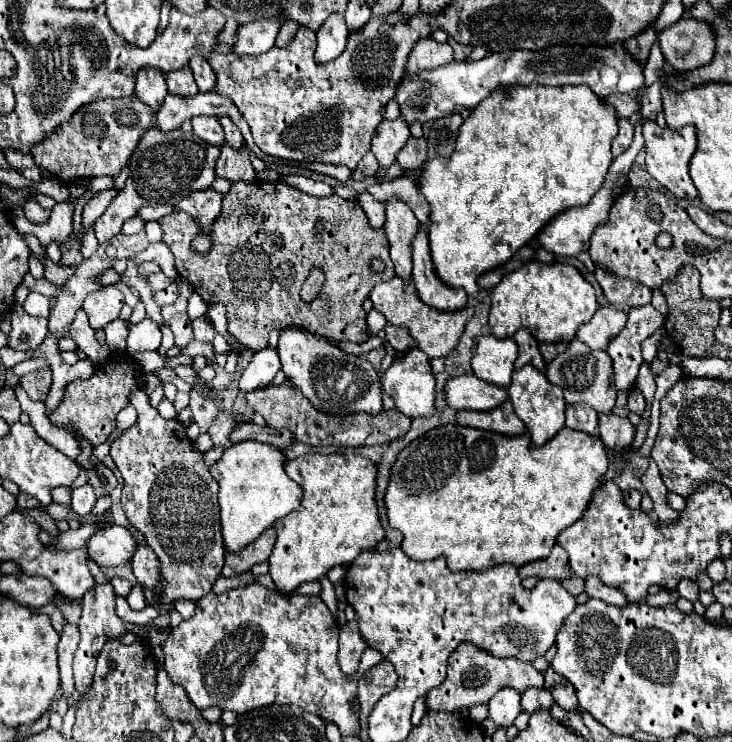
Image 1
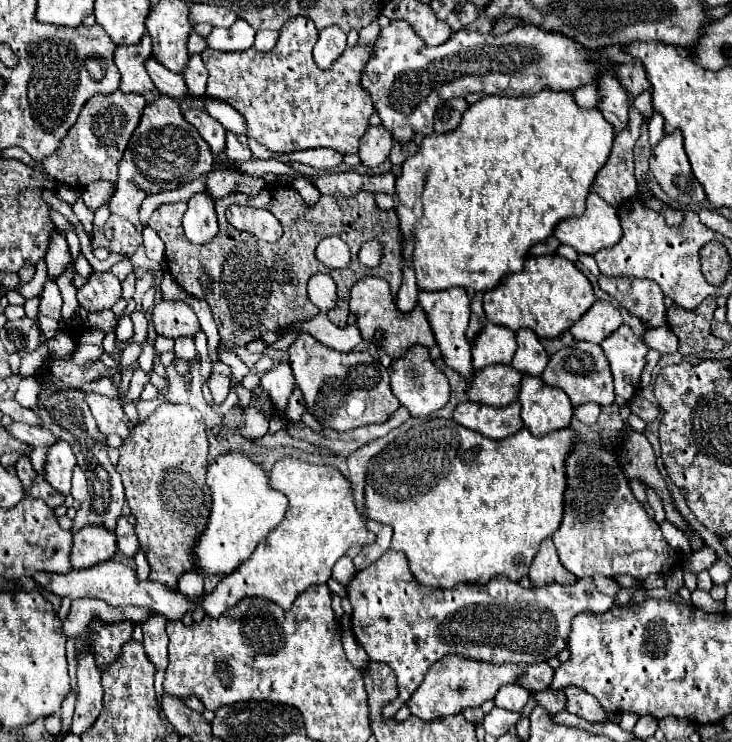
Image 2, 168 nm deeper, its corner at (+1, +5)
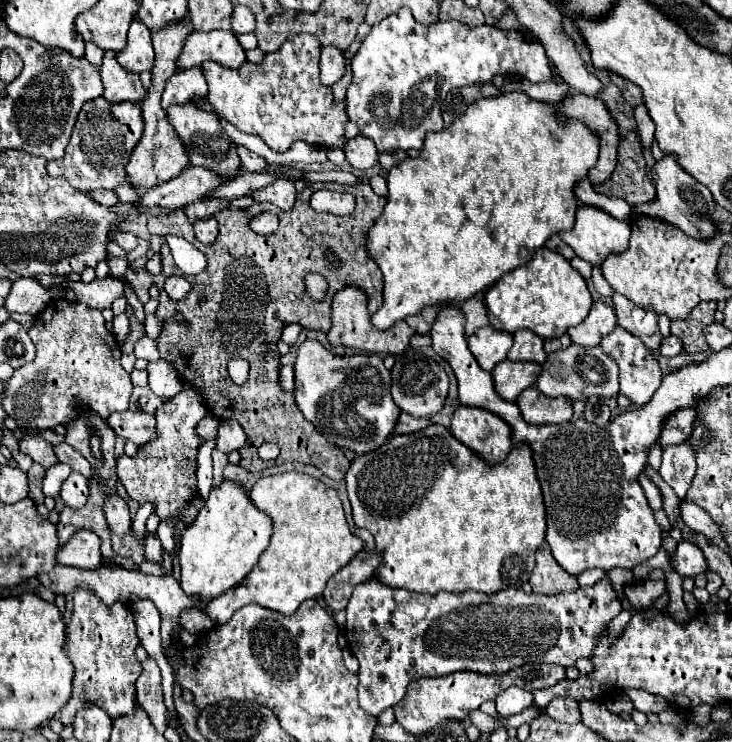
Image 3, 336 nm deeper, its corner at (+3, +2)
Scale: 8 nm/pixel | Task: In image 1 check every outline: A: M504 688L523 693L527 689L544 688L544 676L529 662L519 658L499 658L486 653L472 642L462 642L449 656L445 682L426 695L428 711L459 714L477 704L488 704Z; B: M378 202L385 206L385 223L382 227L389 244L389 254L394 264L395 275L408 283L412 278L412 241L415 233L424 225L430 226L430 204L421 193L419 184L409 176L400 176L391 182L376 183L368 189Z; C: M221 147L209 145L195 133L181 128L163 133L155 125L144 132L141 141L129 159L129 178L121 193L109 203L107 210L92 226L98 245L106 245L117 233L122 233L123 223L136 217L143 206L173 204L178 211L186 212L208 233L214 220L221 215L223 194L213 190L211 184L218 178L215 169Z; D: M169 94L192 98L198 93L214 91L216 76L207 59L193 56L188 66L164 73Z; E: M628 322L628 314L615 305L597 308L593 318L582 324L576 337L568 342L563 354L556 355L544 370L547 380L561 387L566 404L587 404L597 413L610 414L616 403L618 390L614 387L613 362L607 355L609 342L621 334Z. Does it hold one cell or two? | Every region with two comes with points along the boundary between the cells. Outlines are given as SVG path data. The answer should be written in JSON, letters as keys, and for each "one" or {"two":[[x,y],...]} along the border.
{"A":"one","B":{"two":[[384,203],[390,199],[401,200],[411,210],[411,213],[420,224]]},"C":{"two":[[210,188],[194,190],[184,195],[175,205]]},"D":{"two":[[189,65],[194,79],[199,92]]},"E":{"two":[[576,337],[592,349],[605,351]]}}

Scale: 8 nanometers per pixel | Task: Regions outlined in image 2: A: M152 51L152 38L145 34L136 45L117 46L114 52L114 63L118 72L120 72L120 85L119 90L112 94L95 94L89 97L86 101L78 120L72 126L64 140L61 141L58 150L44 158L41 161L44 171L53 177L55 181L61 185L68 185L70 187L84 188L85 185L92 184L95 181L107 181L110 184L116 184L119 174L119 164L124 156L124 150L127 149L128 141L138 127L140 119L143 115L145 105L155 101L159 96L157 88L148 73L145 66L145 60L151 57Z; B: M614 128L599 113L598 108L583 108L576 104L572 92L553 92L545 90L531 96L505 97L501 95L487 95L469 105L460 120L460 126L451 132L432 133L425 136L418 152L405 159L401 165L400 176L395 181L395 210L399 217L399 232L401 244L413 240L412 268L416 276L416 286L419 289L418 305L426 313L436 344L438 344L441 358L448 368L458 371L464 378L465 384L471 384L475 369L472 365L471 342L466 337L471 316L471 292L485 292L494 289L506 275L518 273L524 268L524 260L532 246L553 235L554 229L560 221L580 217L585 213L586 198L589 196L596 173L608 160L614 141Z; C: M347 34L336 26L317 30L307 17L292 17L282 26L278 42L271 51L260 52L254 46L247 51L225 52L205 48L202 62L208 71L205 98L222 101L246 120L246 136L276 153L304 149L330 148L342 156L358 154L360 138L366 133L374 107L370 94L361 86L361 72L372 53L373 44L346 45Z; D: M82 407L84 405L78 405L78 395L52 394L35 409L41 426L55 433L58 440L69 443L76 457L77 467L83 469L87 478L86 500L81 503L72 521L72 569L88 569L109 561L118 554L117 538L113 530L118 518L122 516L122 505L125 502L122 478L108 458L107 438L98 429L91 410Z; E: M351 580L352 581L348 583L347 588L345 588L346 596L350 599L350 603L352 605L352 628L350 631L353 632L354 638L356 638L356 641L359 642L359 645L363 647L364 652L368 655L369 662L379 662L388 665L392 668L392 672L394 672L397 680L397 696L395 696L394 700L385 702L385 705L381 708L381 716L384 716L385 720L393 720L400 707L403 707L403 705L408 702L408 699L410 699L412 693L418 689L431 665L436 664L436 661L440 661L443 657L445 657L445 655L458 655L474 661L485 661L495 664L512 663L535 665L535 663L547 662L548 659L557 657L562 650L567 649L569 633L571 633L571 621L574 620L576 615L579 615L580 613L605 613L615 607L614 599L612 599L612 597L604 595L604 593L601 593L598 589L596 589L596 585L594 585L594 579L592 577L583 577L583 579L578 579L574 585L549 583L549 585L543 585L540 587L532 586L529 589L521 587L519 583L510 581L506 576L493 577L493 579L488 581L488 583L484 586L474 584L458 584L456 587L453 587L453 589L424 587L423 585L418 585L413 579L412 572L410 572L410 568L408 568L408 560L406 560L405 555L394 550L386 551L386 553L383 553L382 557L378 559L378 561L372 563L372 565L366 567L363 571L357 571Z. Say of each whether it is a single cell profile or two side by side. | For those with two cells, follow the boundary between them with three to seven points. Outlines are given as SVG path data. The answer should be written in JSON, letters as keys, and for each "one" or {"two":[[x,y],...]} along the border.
{"A":{"two":[[119,90],[126,93],[135,92],[140,94],[147,102]]},"B":{"two":[[419,291],[460,287],[469,293]]},"C":{"two":[[320,30],[317,41],[312,49],[313,60],[319,68],[326,69],[347,46]]},"D":{"two":[[112,530],[100,524],[88,524],[73,534]]},"E":"one"}

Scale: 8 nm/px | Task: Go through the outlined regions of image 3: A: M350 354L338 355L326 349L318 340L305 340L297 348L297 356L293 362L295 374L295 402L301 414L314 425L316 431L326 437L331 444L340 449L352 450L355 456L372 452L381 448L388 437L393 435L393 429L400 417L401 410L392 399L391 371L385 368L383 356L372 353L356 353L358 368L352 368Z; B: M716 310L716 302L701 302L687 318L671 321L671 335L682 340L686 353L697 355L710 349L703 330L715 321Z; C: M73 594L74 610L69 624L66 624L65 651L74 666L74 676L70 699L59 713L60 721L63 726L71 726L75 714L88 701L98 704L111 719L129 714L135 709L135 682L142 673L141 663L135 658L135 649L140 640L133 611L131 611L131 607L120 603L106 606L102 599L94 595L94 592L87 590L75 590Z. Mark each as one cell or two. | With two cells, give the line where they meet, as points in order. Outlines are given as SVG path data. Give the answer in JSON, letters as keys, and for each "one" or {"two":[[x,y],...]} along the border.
{"A":"one","B":"one","C":"one"}

